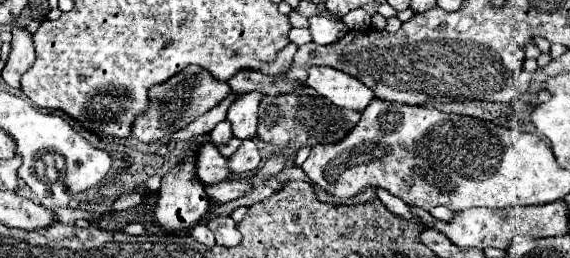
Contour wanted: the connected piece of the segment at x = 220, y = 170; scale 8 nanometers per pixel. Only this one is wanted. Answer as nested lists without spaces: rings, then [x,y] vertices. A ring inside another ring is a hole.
[[[205,143],[203,149],[197,151],[197,175],[205,185],[215,185],[233,179],[227,159],[213,143]]]

